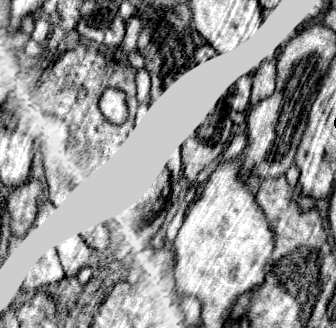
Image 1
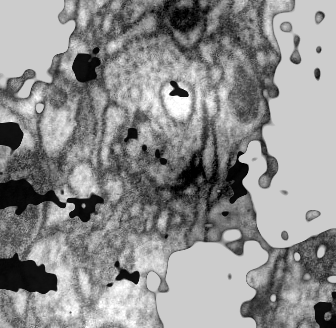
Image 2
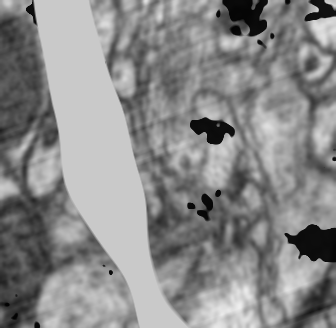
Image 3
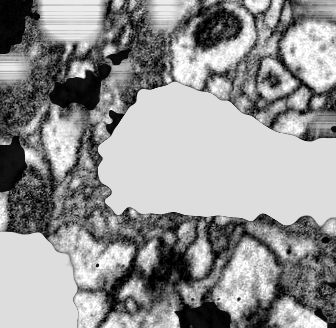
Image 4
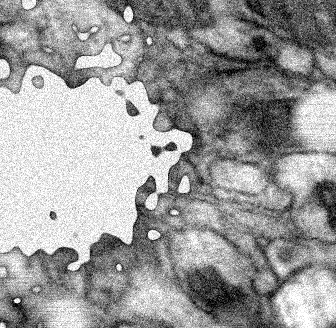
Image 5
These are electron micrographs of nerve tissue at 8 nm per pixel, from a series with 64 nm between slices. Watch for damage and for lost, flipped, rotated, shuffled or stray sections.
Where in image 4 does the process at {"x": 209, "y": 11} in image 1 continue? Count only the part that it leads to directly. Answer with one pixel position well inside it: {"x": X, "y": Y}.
{"x": 317, "y": 50}

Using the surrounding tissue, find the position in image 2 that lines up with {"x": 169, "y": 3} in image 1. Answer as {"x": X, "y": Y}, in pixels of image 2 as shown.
{"x": 236, "y": 5}

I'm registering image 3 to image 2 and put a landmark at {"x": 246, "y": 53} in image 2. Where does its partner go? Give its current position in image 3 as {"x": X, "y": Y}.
{"x": 289, "y": 50}

